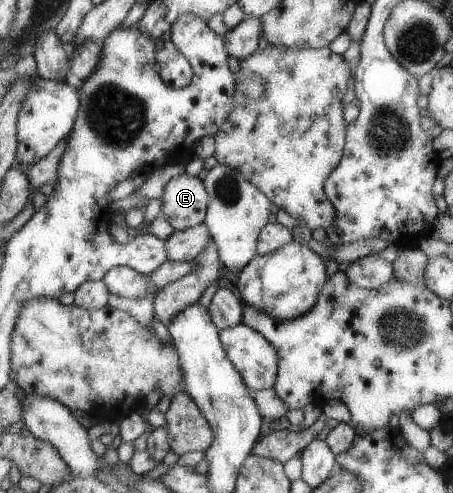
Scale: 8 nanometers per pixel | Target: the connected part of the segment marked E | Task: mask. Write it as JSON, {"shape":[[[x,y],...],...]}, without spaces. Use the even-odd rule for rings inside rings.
{"shape":[[[183,172],[171,178],[161,196],[161,211],[176,230],[205,223],[211,195],[203,180]]]}

